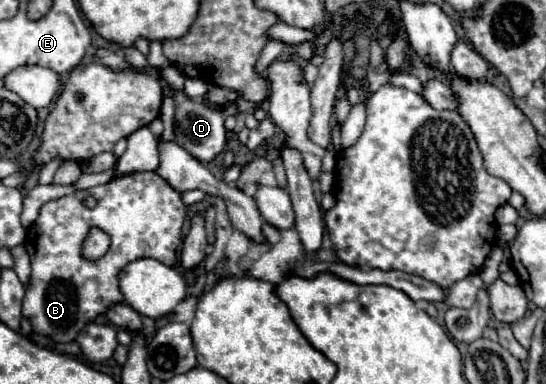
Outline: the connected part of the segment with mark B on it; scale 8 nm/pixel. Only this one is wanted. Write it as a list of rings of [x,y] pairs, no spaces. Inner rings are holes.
[[[136,172],[120,178],[112,178],[104,186],[96,186],[90,190],[80,190],[70,196],[46,202],[40,208],[38,220],[28,228],[24,246],[32,260],[32,286],[26,288],[22,314],[30,320],[32,330],[44,334],[56,342],[72,342],[78,332],[92,322],[98,314],[104,314],[112,304],[124,302],[124,296],[118,288],[118,272],[128,262],[136,258],[154,258],[166,266],[174,266],[178,262],[178,248],[182,242],[182,226],[184,226],[184,204],[180,194],[172,190],[156,172]],[[92,196],[96,198],[96,206],[88,208],[84,200]],[[90,226],[98,226],[110,234],[112,244],[104,258],[90,262],[80,256],[82,240],[88,234]]]

